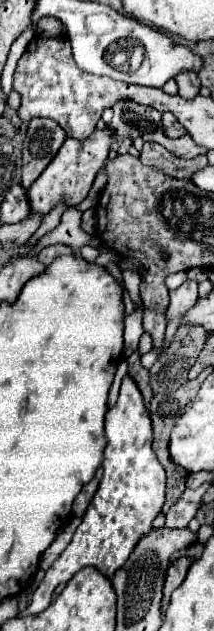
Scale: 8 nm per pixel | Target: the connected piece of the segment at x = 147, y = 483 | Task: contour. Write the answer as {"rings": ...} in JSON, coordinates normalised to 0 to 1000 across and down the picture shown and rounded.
{"rings":[[[607,597],[570,601],[551,635],[486,661],[486,693],[486,753],[458,778],[421,794],[327,864],[215,905],[206,921],[159,940],[150,959],[112,965],[121,975],[196,971],[243,956],[252,933],[290,924],[318,924],[318,918],[346,914],[346,908],[364,908],[383,899],[449,899],[486,914],[514,918],[589,892],[645,854],[701,842],[720,819],[766,800],[776,746],[710,715],[710,667],[673,648],[664,626]]]}

